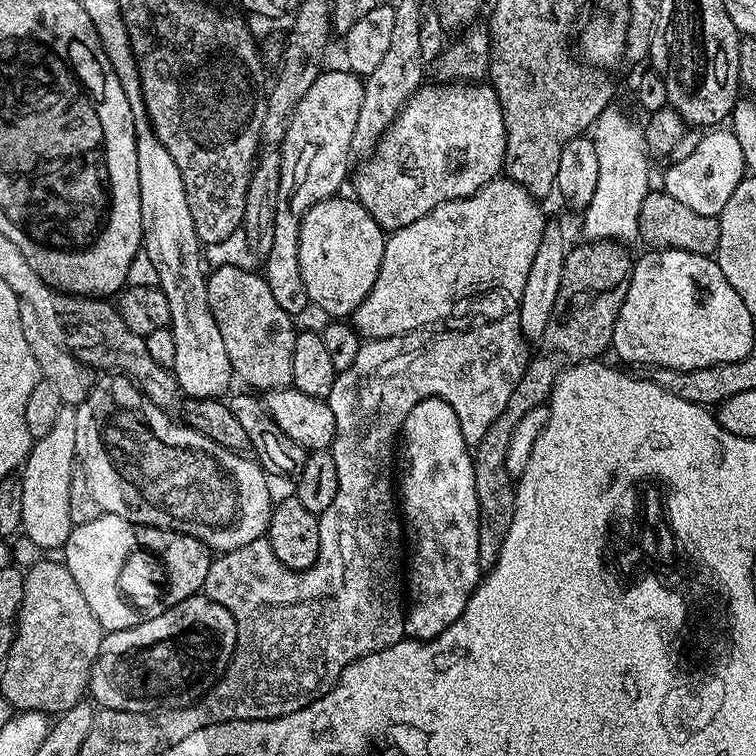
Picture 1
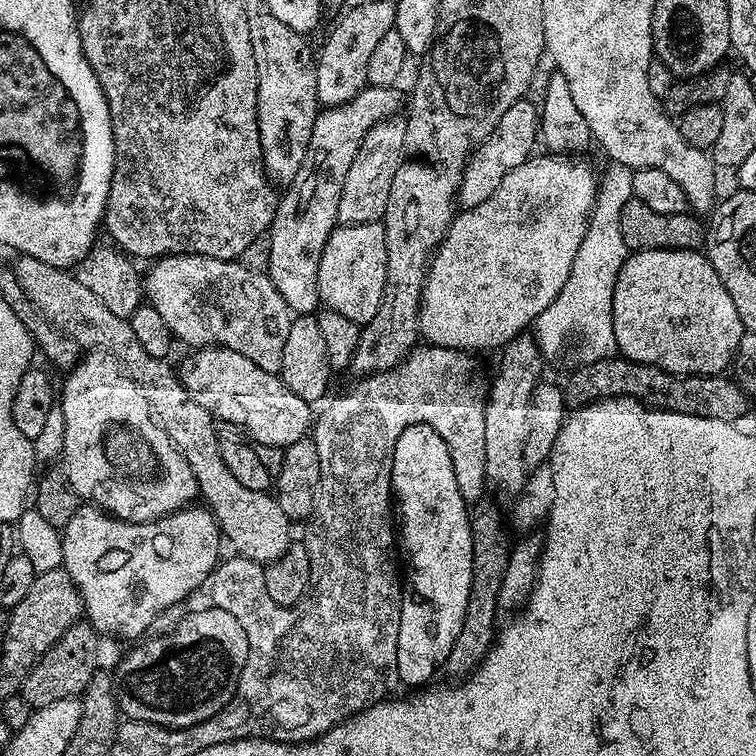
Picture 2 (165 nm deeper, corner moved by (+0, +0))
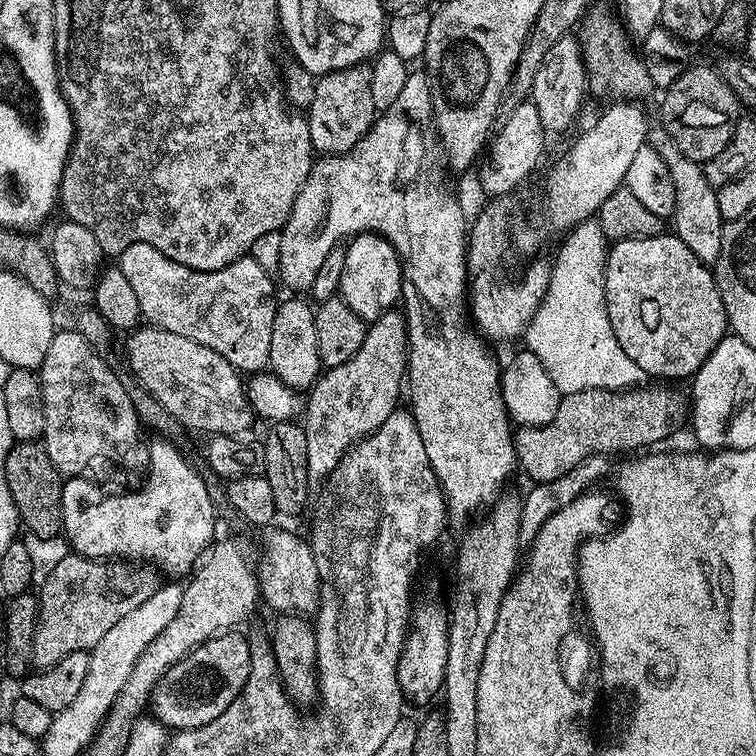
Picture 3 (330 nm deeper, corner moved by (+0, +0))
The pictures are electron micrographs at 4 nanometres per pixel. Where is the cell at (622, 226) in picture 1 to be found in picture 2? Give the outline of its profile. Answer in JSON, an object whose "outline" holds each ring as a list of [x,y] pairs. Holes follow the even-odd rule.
{"outline":[[[615,162],[599,177],[596,190],[596,204],[592,208],[581,244],[574,254],[573,266],[565,285],[552,302],[538,314],[534,323],[534,339],[545,361],[552,362],[555,356],[568,351],[577,356],[577,361],[601,360],[617,355],[612,321],[612,299],[614,282],[622,270],[629,248],[622,238],[620,219],[622,206],[633,199],[633,169]]]}

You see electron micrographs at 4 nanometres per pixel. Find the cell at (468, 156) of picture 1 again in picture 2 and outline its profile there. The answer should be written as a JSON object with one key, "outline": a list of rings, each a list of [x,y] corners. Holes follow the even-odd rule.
{"outline":[[[522,98],[514,102],[514,106],[506,110],[506,114],[502,114],[491,136],[477,144],[472,155],[468,157],[458,193],[459,207],[473,208],[486,202],[486,198],[490,198],[490,194],[498,190],[498,182],[502,182],[502,178],[506,178],[506,174],[510,174],[514,166],[522,166],[522,162],[526,162],[528,157],[533,155],[535,148],[532,147],[537,147],[537,144],[538,108],[535,103],[532,105],[528,98]]]}

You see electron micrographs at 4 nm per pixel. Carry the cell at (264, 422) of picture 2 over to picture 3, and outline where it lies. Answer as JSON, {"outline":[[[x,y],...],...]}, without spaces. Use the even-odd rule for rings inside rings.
{"outline":[[[140,326],[127,333],[128,341],[124,344],[124,352],[128,355],[128,368],[136,375],[141,389],[150,393],[161,406],[176,419],[177,425],[197,428],[205,434],[220,433],[236,436],[239,428],[247,426],[254,420],[249,411],[246,384],[241,373],[218,350],[210,350],[210,346],[202,346],[194,342],[194,338],[182,338],[182,334],[170,334],[170,330]]]}

